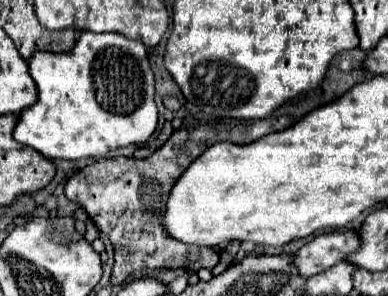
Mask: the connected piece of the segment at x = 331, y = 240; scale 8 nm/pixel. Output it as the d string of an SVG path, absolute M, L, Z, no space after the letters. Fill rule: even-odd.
M331 232L319 234L311 242L303 244L293 256L293 266L299 276L311 278L337 262L341 262L349 252L359 248L359 240L355 232Z

